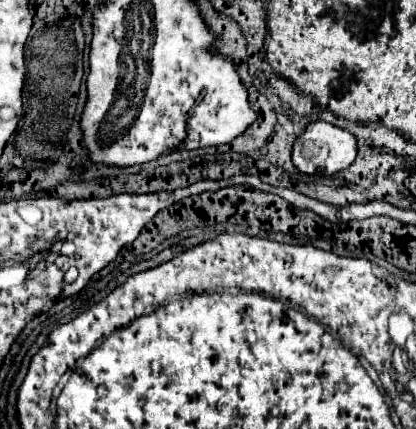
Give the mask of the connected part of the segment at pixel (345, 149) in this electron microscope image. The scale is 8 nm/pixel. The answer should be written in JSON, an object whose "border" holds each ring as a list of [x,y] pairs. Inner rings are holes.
{"border":[[[314,122],[296,140],[292,150],[292,162],[304,174],[336,174],[348,168],[354,162],[356,154],[358,154],[358,142],[354,134],[328,122]]]}

